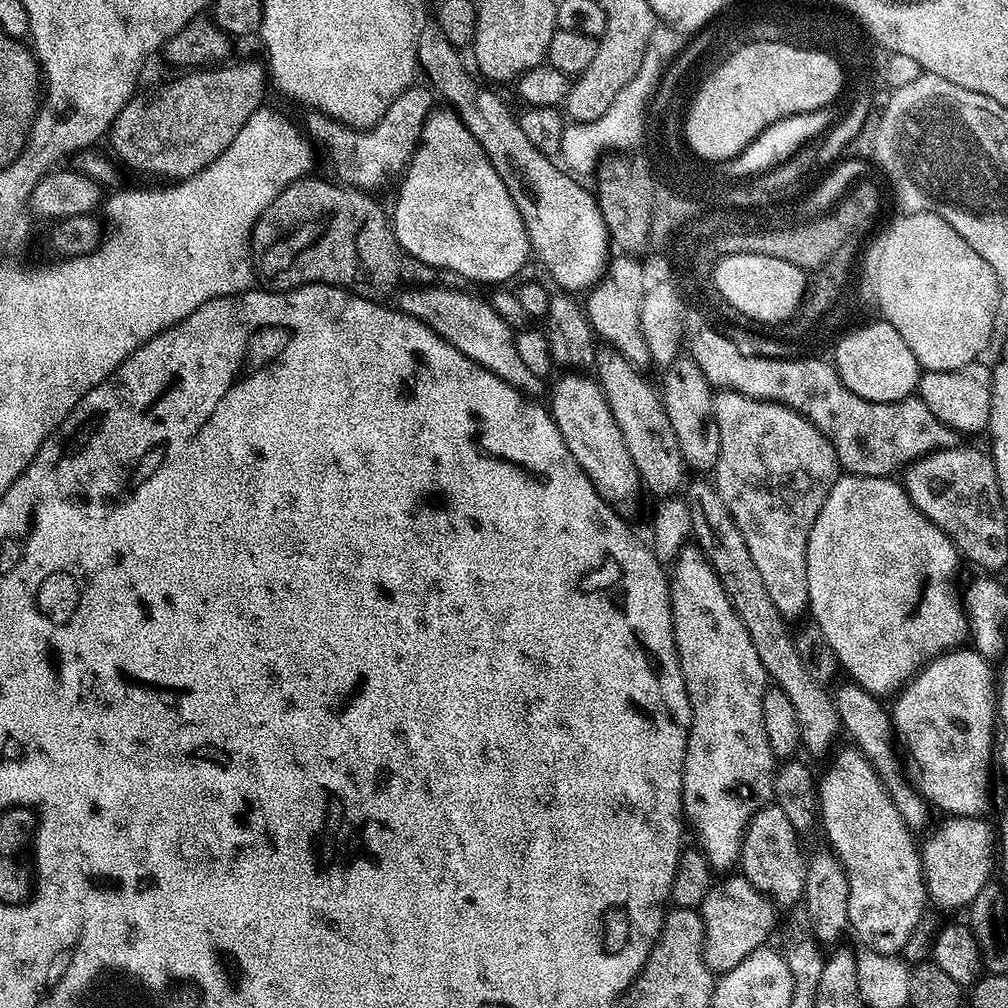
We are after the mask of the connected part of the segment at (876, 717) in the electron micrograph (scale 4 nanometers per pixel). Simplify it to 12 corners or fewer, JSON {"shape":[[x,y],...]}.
{"shape":[[855,682],[835,689],[840,723],[874,766],[909,829],[930,805],[896,757],[881,697]]}

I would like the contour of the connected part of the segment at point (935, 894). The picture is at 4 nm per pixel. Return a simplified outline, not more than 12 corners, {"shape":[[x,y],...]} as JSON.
{"shape":[[945,817],[921,841],[931,903],[965,909],[994,870],[994,828]]}

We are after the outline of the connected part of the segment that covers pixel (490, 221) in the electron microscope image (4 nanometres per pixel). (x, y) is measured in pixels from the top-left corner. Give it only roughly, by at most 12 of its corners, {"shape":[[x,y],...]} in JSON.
{"shape":[[437,107],[399,181],[407,255],[491,286],[532,246],[478,139]]}

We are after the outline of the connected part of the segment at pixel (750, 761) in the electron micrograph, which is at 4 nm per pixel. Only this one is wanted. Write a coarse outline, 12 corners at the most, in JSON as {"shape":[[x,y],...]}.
{"shape":[[711,562],[670,572],[684,815],[737,867],[773,799],[768,672]]}

